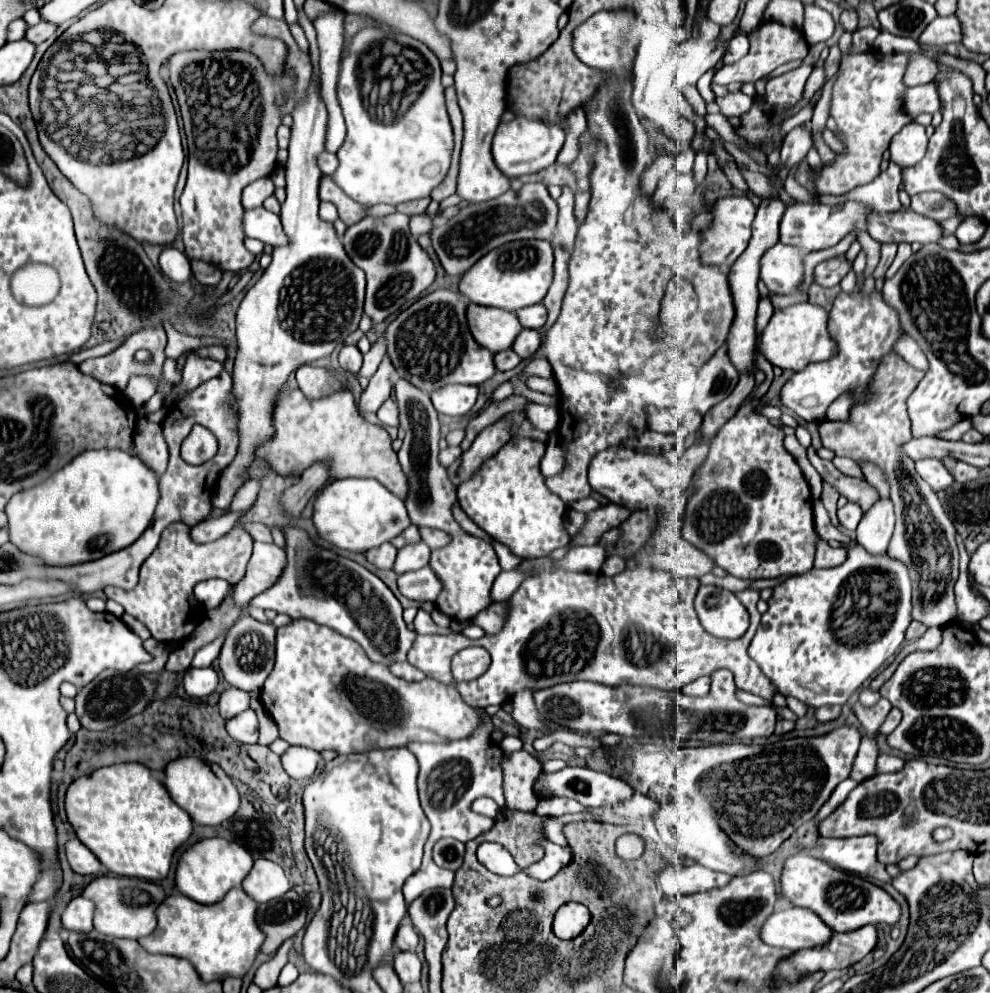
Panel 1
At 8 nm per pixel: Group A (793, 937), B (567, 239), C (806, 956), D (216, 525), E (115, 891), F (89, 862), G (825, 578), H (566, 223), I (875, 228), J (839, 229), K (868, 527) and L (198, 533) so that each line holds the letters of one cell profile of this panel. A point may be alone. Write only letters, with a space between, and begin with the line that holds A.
A
B H
C
D L
E
F
G
I
J
K

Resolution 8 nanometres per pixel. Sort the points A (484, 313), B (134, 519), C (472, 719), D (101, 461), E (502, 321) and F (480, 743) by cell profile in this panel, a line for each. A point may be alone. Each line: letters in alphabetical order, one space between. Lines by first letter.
A E
B D
C
F

